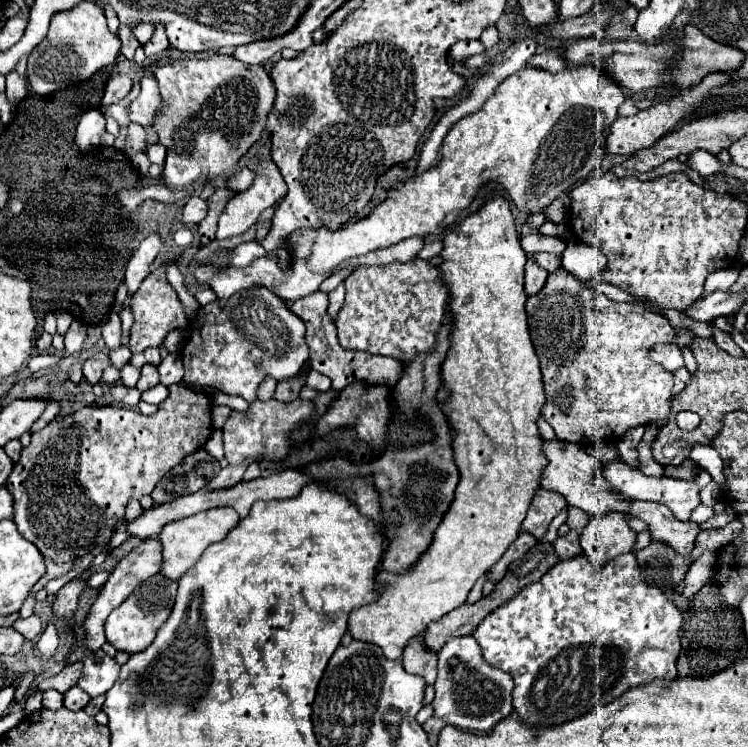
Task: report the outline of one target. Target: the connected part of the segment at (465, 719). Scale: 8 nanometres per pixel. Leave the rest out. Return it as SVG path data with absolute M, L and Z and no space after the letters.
M472 635L454 637L454 639L446 641L446 645L442 649L444 649L444 653L438 653L438 677L434 683L434 691L436 691L434 705L440 715L434 715L434 717L442 719L446 725L452 725L456 729L492 731L492 727L498 721L506 719L512 713L512 689L514 689L512 677L502 669L494 669L492 665L486 665L486 661L482 657L482 649L478 647L478 641L474 641Z

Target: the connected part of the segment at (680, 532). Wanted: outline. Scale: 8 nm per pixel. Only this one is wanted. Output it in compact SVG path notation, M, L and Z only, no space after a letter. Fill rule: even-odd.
M632 501L630 513L648 523L648 531L656 541L670 545L676 553L682 553L682 555L692 553L694 541L702 531L702 525L698 523L678 521L674 513L670 513L670 509L662 503Z

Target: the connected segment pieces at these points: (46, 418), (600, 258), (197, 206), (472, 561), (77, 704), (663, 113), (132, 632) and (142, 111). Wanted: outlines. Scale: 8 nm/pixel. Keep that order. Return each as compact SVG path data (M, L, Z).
M48 403L46 405L46 409L44 409L44 413L40 415L40 419L32 425L32 429L28 429L28 433L36 433L36 431L40 431L40 429L44 429L54 417L56 417L56 413L60 411L60 403Z
M570 239L566 251L562 253L562 267L568 273L580 277L582 281L602 283L604 281L602 271L606 269L606 257L598 249L586 245L584 241Z
M190 197L183 208L182 222L185 225L199 224L208 212L207 203L200 197Z
M498 195L490 197L478 213L466 217L460 227L444 237L444 251L440 255L444 259L440 265L442 281L448 285L450 309L454 315L450 349L446 361L442 363L442 381L444 387L452 391L452 395L442 405L442 409L456 431L454 459L460 471L460 483L450 509L434 531L430 549L426 549L426 553L422 553L422 557L418 557L418 561L402 573L380 571L378 583L386 585L384 593L376 603L350 611L350 637L378 645L386 659L402 659L404 647L412 637L424 633L432 621L438 621L466 601L476 579L484 575L516 541L528 505L532 503L534 493L540 489L540 477L548 465L542 453L544 439L536 425L542 405L546 403L546 393L540 377L538 357L528 333L524 307L524 265L528 257L520 247L508 201Z
M72 687L64 693L64 707L70 709L70 711L78 711L78 709L84 709L86 703L90 701L90 695L84 693L80 687Z
M712 73L712 75L706 75L700 85L684 89L678 97L674 97L670 101L660 101L658 105L652 105L652 107L648 107L644 111L638 111L632 117L618 117L614 121L614 125L610 127L610 135L606 139L606 151L608 153L620 153L620 155L632 155L632 153L636 153L640 149L646 149L646 147L654 145L678 121L682 121L684 117L688 117L692 111L696 111L700 107L700 103L704 103L702 101L702 93L708 91L708 99L712 99L714 97L714 89L720 89L722 85L728 85L730 81L732 81L732 77L726 75L726 73Z
M162 573L142 581L142 585L138 585L138 589L134 589L134 593L130 593L130 597L108 615L104 625L108 643L112 643L118 651L126 651L126 653L138 653L150 647L158 629L164 625L164 621L168 619L174 607L176 589L178 589L178 583L166 579Z
M144 77L144 89L128 105L128 119L140 123L142 127L152 127L156 111L162 107L162 97L158 93L158 83L154 77Z

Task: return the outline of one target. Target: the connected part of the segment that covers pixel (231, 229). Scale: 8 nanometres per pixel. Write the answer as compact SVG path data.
M260 159L258 167L254 169L254 181L246 191L236 193L224 207L222 215L220 215L220 229L216 231L216 239L226 239L226 237L234 237L234 235L242 235L246 233L260 217L260 213L266 207L276 205L282 197L286 195L286 183L282 181L282 175L278 171L278 167L272 161Z

